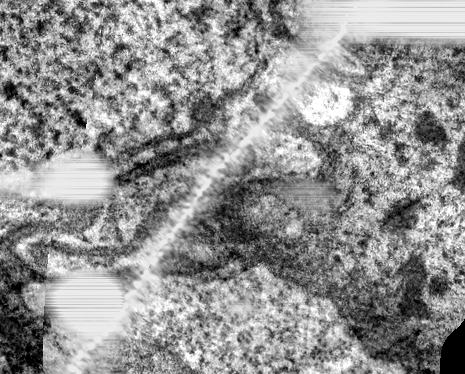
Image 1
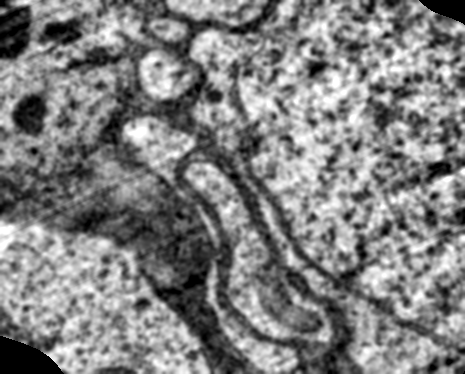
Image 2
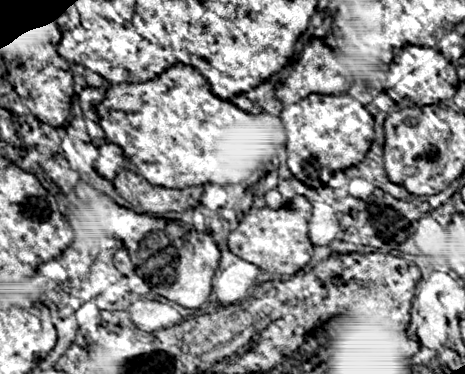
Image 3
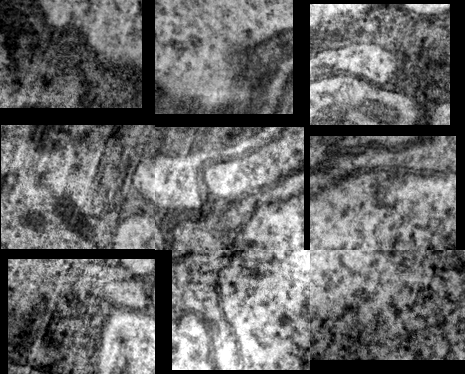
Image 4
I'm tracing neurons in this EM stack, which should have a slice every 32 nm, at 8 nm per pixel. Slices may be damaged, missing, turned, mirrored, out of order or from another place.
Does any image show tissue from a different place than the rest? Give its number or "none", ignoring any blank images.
3

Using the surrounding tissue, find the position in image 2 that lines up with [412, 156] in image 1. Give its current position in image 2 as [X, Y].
[59, 61]

